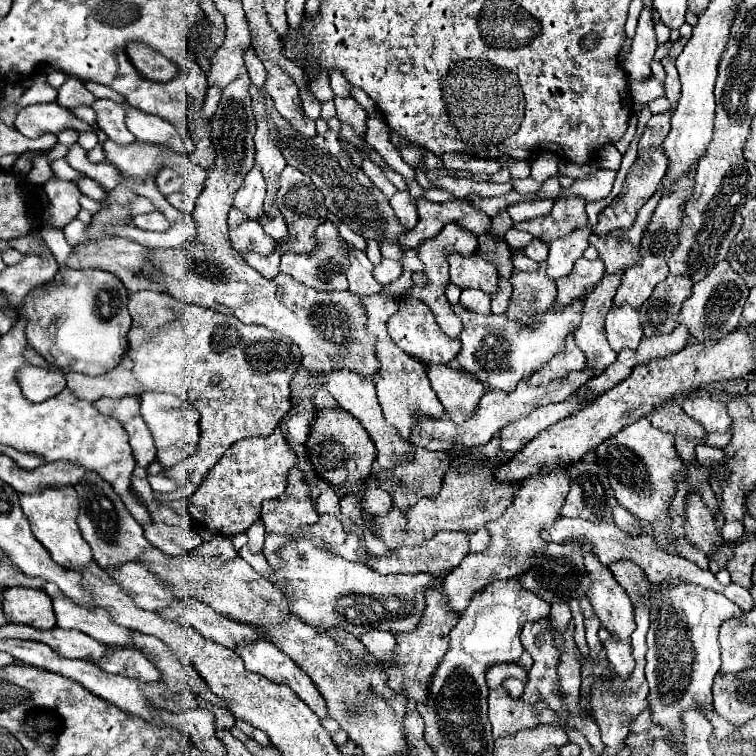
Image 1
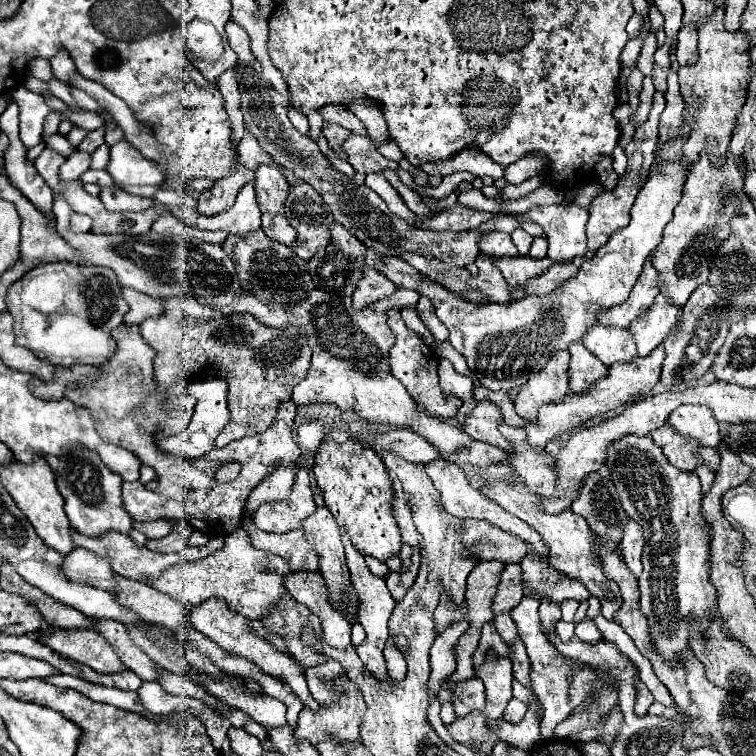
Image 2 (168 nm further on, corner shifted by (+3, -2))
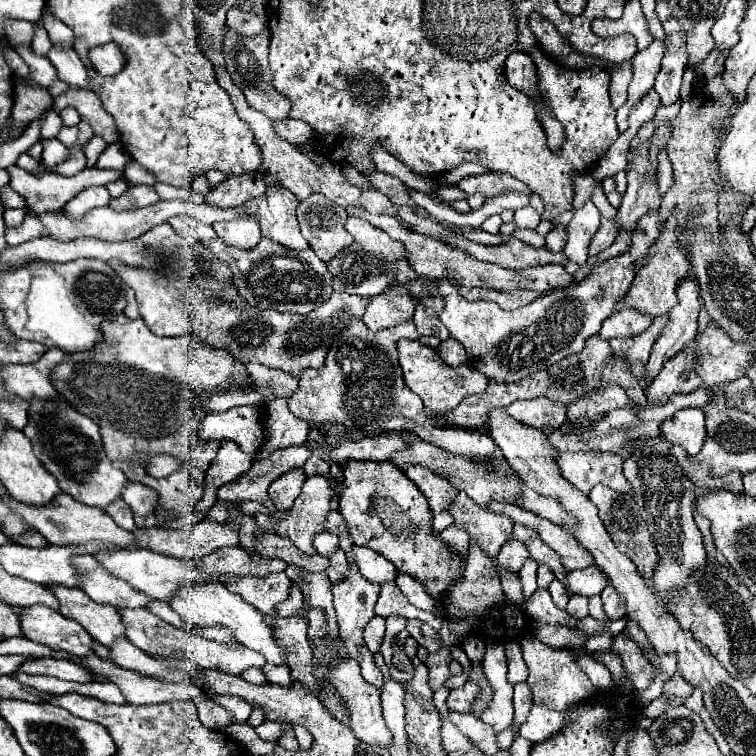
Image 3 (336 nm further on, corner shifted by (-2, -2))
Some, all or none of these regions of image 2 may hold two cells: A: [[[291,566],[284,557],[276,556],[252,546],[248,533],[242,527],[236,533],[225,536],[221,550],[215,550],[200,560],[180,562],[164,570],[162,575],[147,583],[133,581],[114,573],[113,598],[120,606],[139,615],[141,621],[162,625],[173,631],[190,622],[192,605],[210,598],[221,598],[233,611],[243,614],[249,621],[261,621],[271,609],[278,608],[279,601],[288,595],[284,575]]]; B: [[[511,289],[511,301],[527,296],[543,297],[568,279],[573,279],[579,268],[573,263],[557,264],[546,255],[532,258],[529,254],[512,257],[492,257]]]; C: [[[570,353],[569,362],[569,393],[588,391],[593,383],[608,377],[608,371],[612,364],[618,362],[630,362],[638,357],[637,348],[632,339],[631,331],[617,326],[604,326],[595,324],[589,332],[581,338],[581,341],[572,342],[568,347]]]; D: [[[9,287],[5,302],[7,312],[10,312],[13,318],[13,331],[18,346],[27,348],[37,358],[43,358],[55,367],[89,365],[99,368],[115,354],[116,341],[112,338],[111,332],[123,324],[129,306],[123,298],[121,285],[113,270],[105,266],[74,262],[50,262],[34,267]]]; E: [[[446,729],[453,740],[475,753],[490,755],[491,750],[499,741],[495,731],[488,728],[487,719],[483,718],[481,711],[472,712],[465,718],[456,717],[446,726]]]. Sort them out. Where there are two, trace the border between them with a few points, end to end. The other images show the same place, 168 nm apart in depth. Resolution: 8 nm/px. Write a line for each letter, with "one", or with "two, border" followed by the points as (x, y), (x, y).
A: two, border (147, 583), (155, 589), (174, 597), (181, 603), (191, 605)
B: two, border (552, 262), (544, 271), (530, 278), (520, 288), (525, 294)
C: two, border (581, 341), (591, 353), (609, 368)
D: one
E: one

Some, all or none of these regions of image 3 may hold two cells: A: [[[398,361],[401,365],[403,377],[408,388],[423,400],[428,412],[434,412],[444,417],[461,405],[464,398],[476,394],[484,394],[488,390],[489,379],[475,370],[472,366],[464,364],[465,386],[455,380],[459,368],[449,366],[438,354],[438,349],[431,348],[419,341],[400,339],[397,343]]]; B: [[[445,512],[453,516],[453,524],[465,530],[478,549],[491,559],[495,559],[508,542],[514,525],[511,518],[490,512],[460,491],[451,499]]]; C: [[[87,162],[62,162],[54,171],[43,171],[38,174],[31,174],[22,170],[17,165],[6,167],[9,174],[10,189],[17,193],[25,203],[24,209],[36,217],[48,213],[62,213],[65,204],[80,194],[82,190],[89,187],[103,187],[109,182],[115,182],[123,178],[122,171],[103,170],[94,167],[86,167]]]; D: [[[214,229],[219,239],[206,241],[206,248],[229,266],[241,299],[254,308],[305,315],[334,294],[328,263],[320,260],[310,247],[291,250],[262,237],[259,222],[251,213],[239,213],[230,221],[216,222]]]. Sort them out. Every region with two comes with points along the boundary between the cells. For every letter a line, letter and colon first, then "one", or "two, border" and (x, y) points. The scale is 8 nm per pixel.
A: one
B: one
C: two, border (85, 166), (79, 173), (71, 176), (53, 172)
D: two, border (261, 236), (256, 244), (250, 248), (229, 245), (222, 239), (219, 239)

